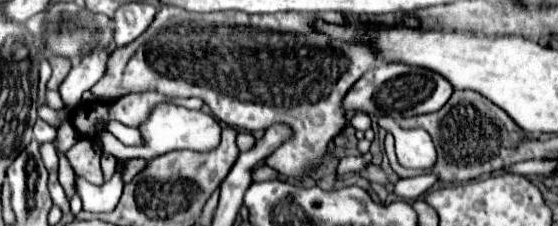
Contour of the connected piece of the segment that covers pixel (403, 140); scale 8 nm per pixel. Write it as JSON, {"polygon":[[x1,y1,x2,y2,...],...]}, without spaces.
{"polygon":[[382,117,380,127,396,139,396,155,398,163,408,169,432,169,436,163,436,149,430,135,424,129,402,129,396,125,394,119]]}

